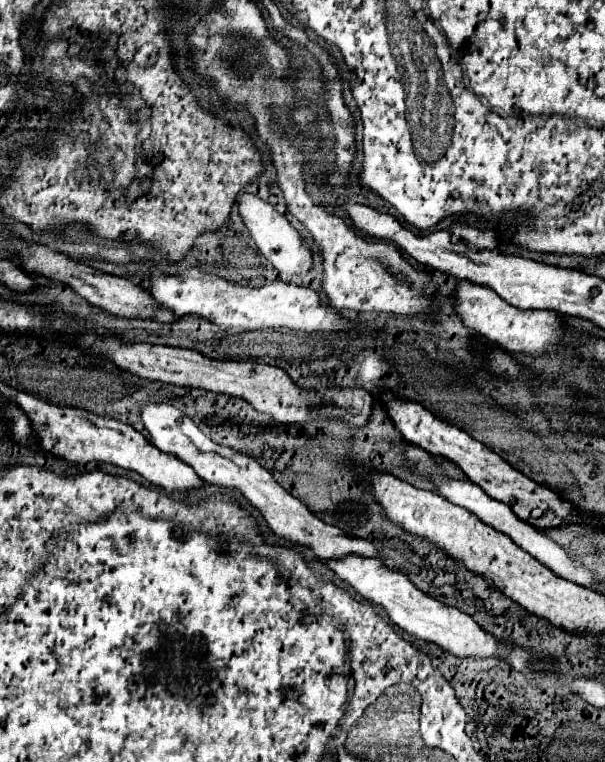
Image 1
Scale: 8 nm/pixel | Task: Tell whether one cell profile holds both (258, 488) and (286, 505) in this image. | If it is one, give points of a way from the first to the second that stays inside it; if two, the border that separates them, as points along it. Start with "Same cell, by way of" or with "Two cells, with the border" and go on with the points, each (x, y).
Same cell, by way of (280, 504)

